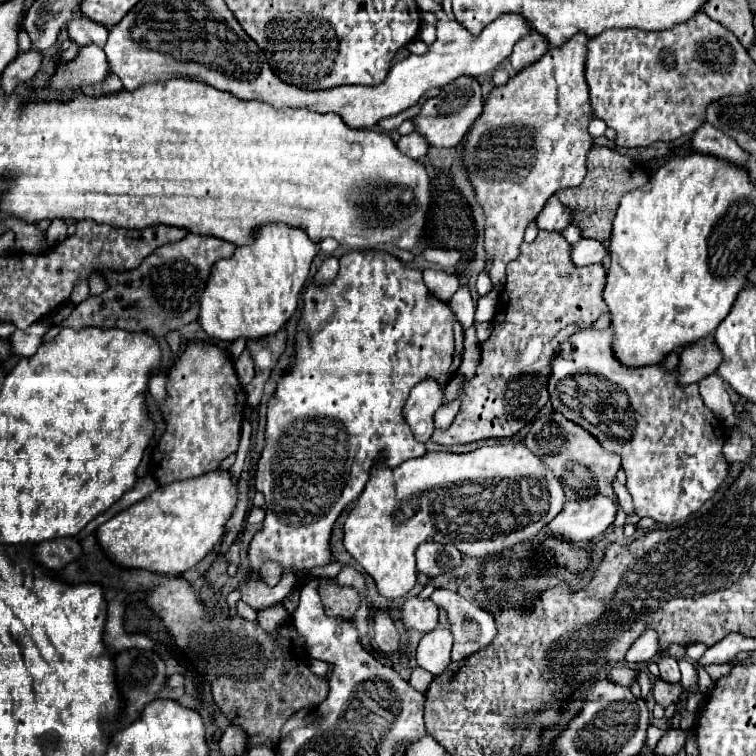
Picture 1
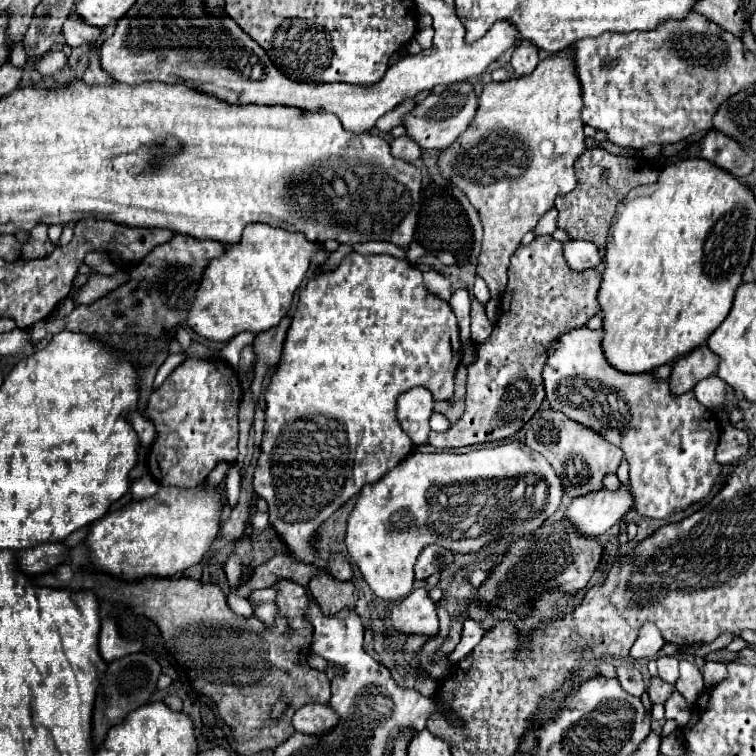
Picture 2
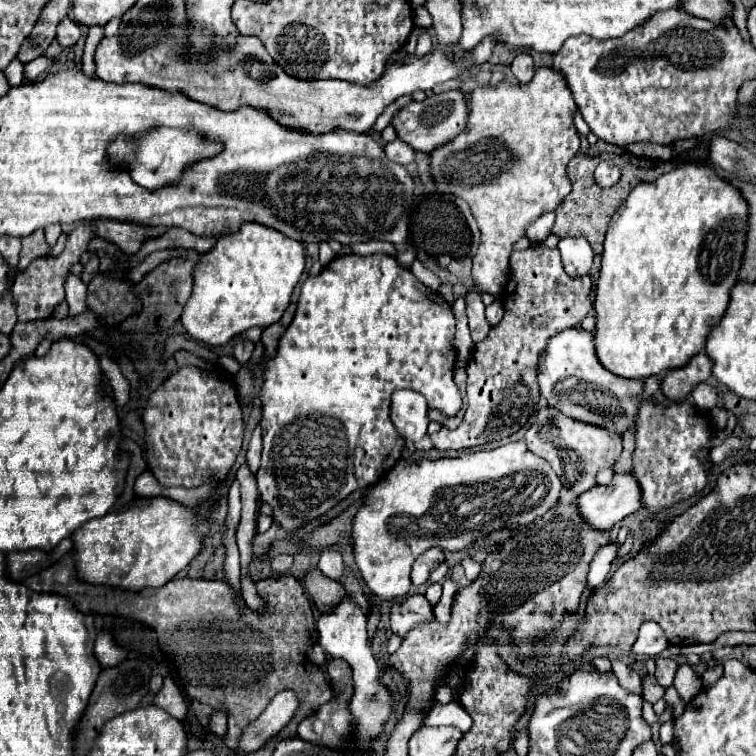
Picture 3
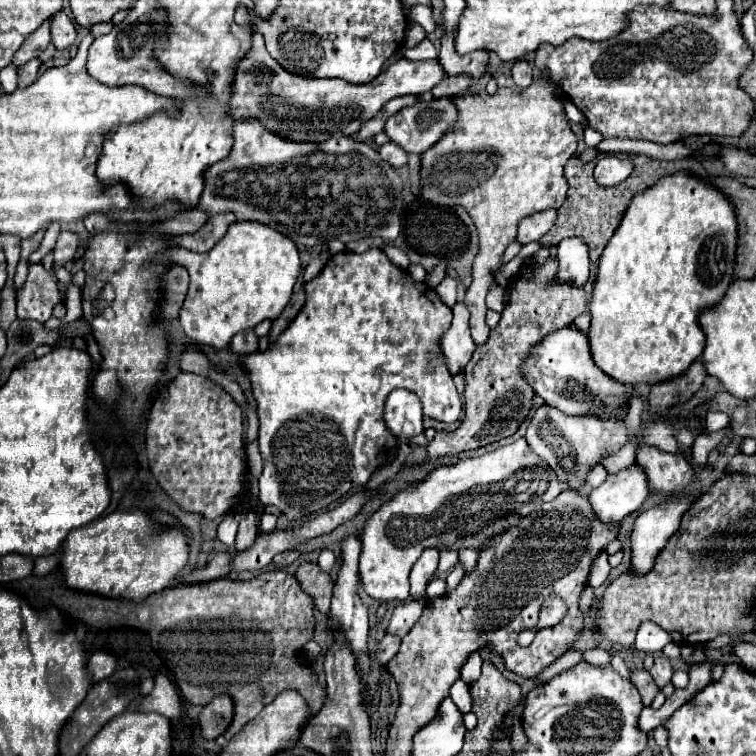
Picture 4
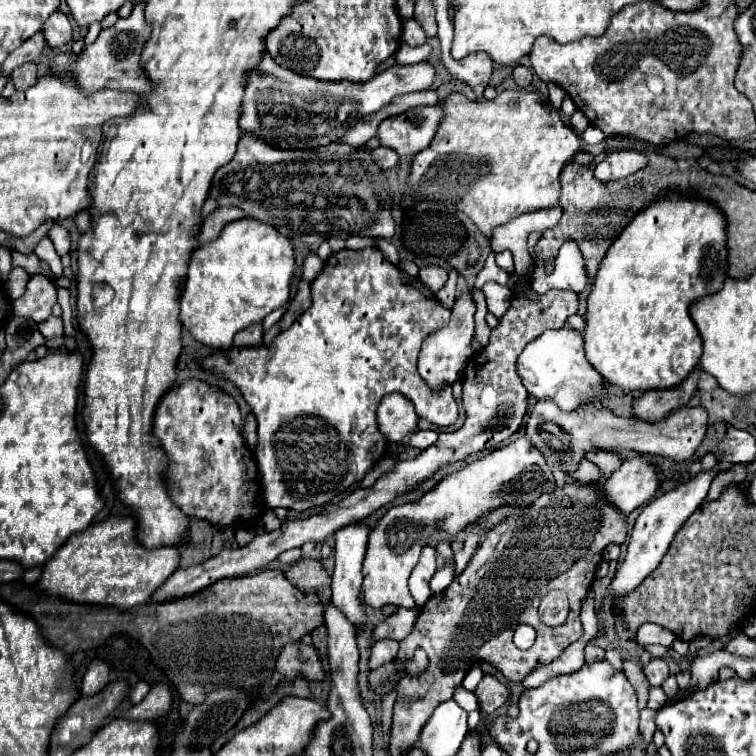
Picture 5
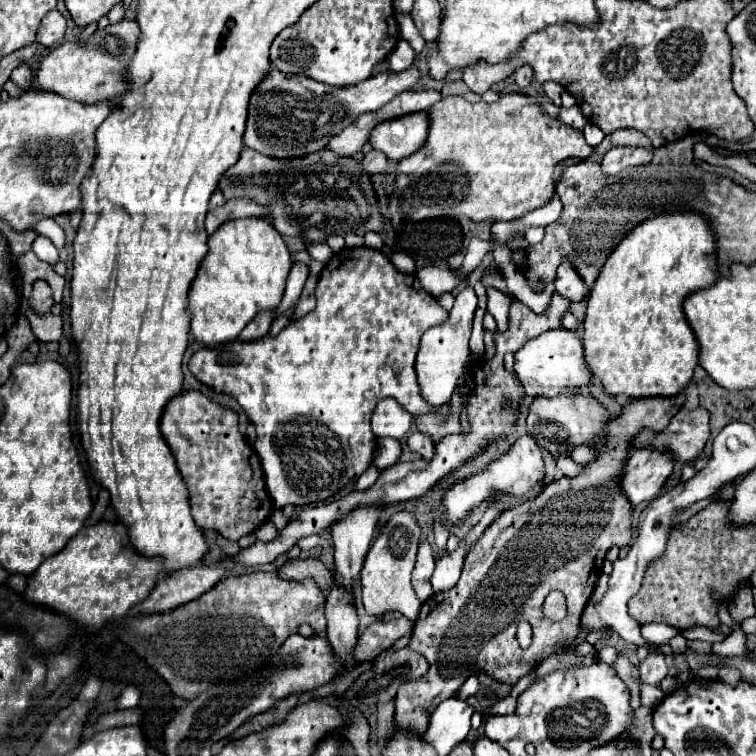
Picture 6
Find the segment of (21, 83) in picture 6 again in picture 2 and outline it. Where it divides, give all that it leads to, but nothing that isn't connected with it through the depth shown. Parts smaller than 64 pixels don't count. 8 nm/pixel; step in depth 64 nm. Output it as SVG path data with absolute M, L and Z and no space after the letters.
M48 52L48 54L36 64L36 68L38 68L42 74L52 76L52 74L58 72L58 66L62 68L62 66L66 66L66 64L68 64L68 56L66 56L66 54L62 54L62 52Z

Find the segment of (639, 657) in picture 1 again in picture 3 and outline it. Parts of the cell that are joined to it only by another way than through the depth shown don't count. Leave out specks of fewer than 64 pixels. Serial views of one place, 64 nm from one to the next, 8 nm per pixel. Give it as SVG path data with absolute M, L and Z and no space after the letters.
M646 622L640 626L638 640L636 640L632 652L644 654L644 656L658 656L666 648L668 648L668 640L666 640L666 634L662 632L662 628L658 628L658 624L654 624L654 622Z

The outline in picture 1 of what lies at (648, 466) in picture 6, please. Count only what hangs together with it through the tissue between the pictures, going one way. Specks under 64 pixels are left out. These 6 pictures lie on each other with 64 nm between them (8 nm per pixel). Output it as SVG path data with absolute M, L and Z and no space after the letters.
M598 494L588 500L566 502L562 512L544 530L548 536L558 536L566 542L588 544L614 522L614 516L614 502Z

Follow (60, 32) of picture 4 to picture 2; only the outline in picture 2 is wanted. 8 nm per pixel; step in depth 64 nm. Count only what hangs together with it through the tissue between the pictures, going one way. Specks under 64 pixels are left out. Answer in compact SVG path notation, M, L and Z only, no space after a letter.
M68 18L66 24L62 26L62 32L64 32L66 44L72 48L90 44L90 42L102 42L102 30L86 24L80 18Z

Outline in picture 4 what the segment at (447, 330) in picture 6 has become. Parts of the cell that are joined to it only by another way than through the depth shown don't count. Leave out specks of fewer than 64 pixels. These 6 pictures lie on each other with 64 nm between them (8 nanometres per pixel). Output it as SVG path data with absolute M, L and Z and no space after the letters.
M456 302L452 306L454 320L450 330L442 336L442 352L446 356L446 364L452 374L462 372L462 368L470 362L470 356L476 348L472 336L470 336L470 326L468 326L468 310L462 302Z

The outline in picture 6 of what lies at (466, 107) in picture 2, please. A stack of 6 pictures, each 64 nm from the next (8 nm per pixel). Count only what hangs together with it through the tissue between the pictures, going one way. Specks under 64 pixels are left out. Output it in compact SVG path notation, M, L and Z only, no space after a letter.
M414 112L394 120L384 120L372 130L370 144L372 148L384 152L388 158L402 160L426 144L430 128L428 118L430 116L426 116L426 112Z

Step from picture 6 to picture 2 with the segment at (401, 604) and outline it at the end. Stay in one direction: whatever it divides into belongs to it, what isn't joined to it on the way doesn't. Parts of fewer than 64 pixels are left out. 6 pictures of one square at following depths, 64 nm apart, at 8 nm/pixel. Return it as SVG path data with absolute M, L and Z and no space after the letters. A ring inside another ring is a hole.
M524 442L478 448L466 454L416 452L402 460L392 472L386 472L386 476L362 488L348 518L346 548L378 598L400 600L414 588L412 566L424 546L438 544L460 554L478 554L482 548L502 538L518 538L526 532L536 532L558 510L562 494L562 484L554 468ZM518 476L538 476L538 480L546 480L546 484L486 484L486 480L518 480Z

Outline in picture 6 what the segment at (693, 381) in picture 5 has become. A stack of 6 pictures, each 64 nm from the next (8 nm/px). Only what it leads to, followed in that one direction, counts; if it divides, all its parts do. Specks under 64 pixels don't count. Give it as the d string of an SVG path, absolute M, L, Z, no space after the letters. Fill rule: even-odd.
M680 392L672 398L650 396L632 400L624 406L622 414L610 422L604 446L598 450L600 456L594 464L586 464L576 478L560 478L548 484L534 500L526 500L524 504L514 506L512 510L506 510L488 526L482 538L466 554L458 584L446 592L432 594L430 600L426 600L420 608L408 648L422 652L430 662L430 670L418 680L402 682L396 694L396 730L422 736L434 706L438 706L446 698L456 696L456 692L470 674L484 670L492 674L498 682L514 686L522 676L530 672L530 664L534 664L534 660L538 660L542 652L554 652L558 644L564 644L566 640L570 640L570 636L578 634L582 610L586 608L588 598L602 574L602 562L606 552L612 546L626 546L632 540L632 506L628 504L626 496L618 490L618 474L622 472L630 442L642 428L650 428L654 432L664 430L670 418L682 408L684 400L686 392ZM550 590L560 590L566 596L568 616L562 622L550 622L542 616L542 602L550 594ZM520 620L526 620L534 630L534 638L528 650L522 650L516 642L516 626Z

